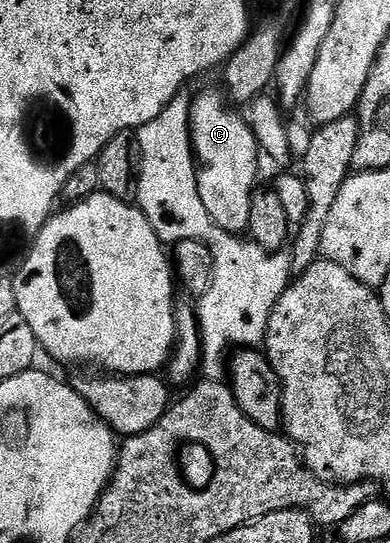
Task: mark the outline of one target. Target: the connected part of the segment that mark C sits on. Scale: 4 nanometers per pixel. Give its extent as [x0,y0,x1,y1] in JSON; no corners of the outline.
[189,89,259,235]

